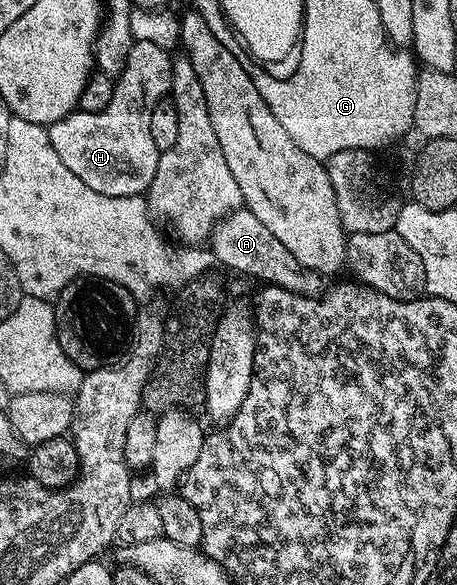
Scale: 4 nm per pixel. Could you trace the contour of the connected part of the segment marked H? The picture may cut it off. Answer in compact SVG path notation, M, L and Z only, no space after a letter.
M149 40L132 41L131 50L125 60L125 68L118 78L114 79L113 100L101 112L85 112L76 109L66 114L61 120L52 122L46 127L49 144L53 144L53 152L61 156L61 162L69 172L73 172L93 192L101 192L101 196L113 196L120 200L130 200L146 195L149 184L153 184L153 176L157 176L157 164L161 151L153 144L153 132L149 132L149 116L151 110L163 98L168 97L171 88L172 51L166 46L158 46Z

